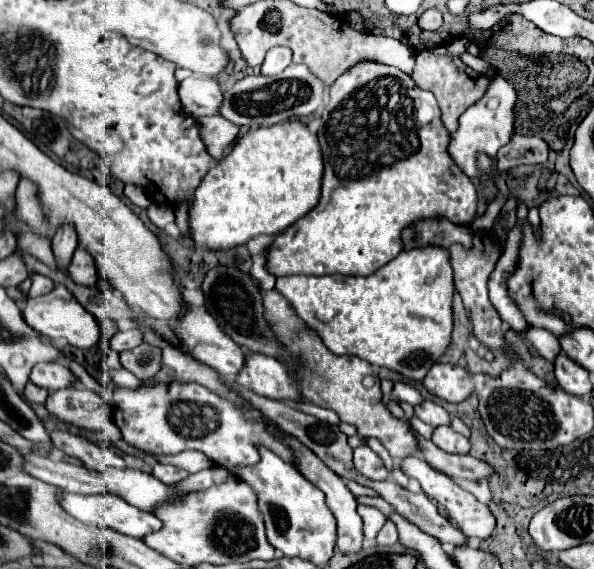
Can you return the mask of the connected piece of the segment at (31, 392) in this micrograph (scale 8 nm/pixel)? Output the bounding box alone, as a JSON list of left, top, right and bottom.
[25,382,47,404]

